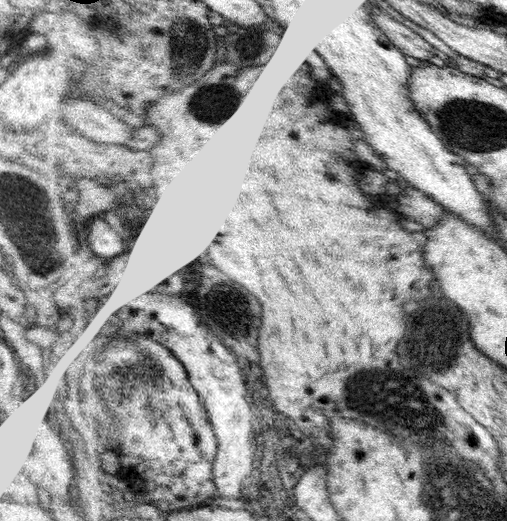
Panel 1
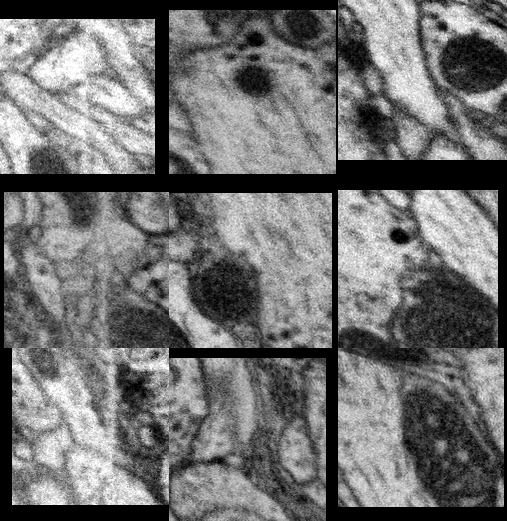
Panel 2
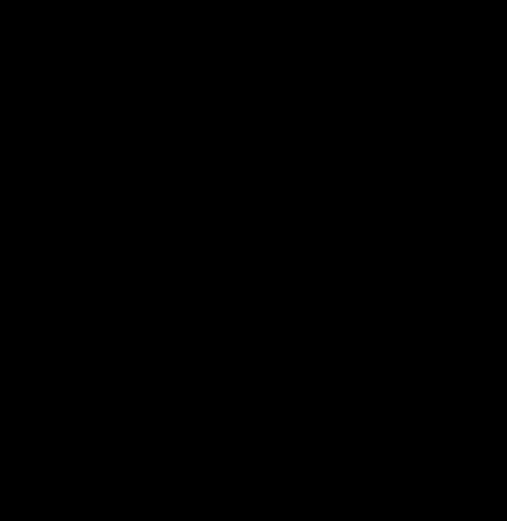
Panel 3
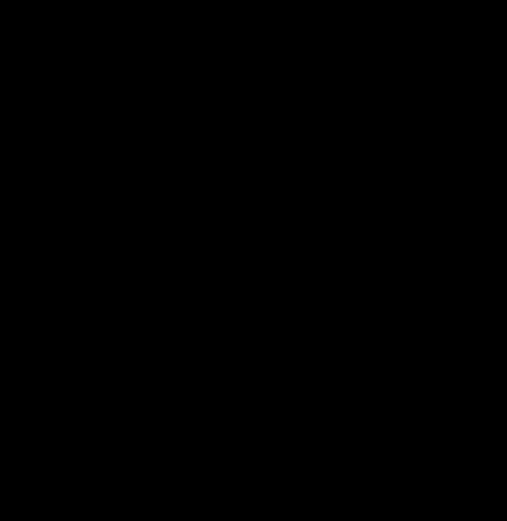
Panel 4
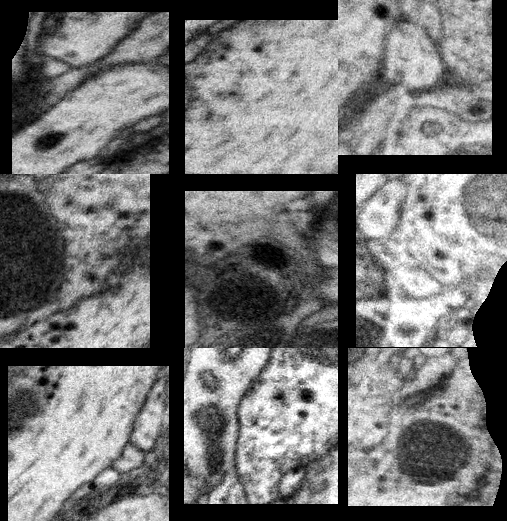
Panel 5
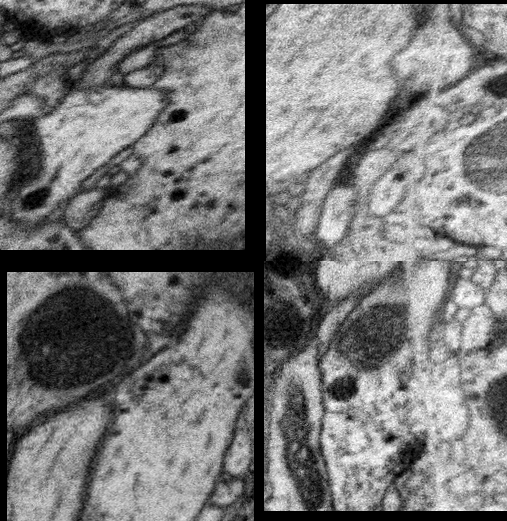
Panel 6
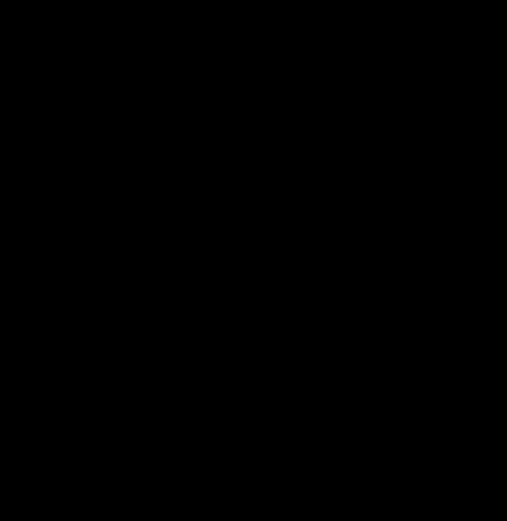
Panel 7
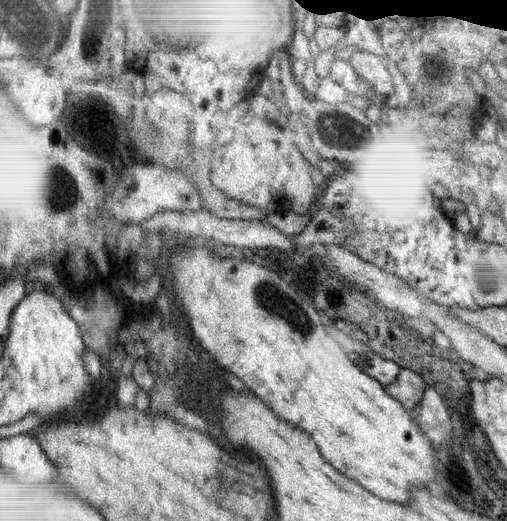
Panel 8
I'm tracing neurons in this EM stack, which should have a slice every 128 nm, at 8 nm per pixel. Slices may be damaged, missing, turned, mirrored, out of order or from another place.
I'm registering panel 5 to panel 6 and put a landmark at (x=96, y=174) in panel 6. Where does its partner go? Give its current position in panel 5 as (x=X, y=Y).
(x=120, y=134)

